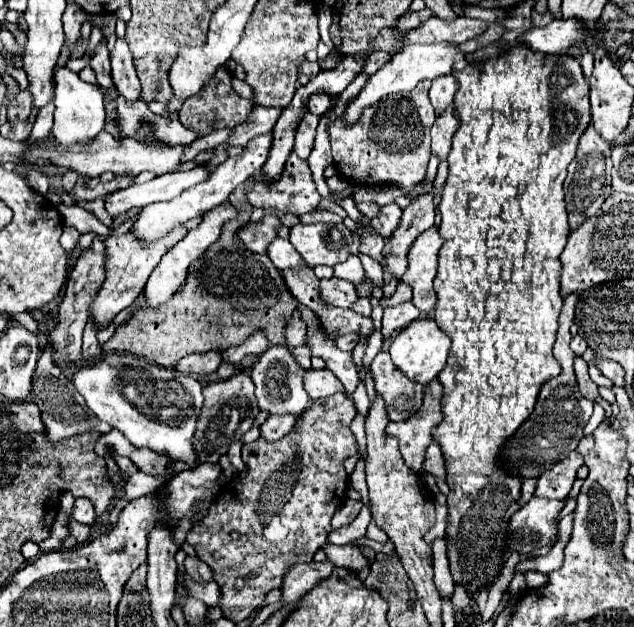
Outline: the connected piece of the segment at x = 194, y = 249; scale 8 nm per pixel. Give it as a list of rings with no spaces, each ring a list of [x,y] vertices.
[[[225,201],[223,205],[219,205],[219,207],[215,207],[215,209],[207,211],[207,213],[203,213],[203,221],[199,223],[199,227],[187,231],[187,237],[183,237],[181,241],[177,241],[177,245],[173,245],[173,247],[163,255],[163,259],[159,261],[159,265],[153,269],[149,281],[147,281],[145,289],[143,289],[145,305],[151,307],[151,309],[157,309],[159,305],[165,305],[167,301],[171,301],[171,297],[173,297],[175,293],[179,293],[179,289],[183,287],[183,281],[187,281],[189,265],[191,265],[193,261],[197,261],[197,259],[207,251],[207,247],[213,245],[213,243],[219,239],[223,225],[225,225],[227,221],[235,219],[237,215],[239,215],[239,213],[237,213],[237,209],[233,207],[231,201]]]

